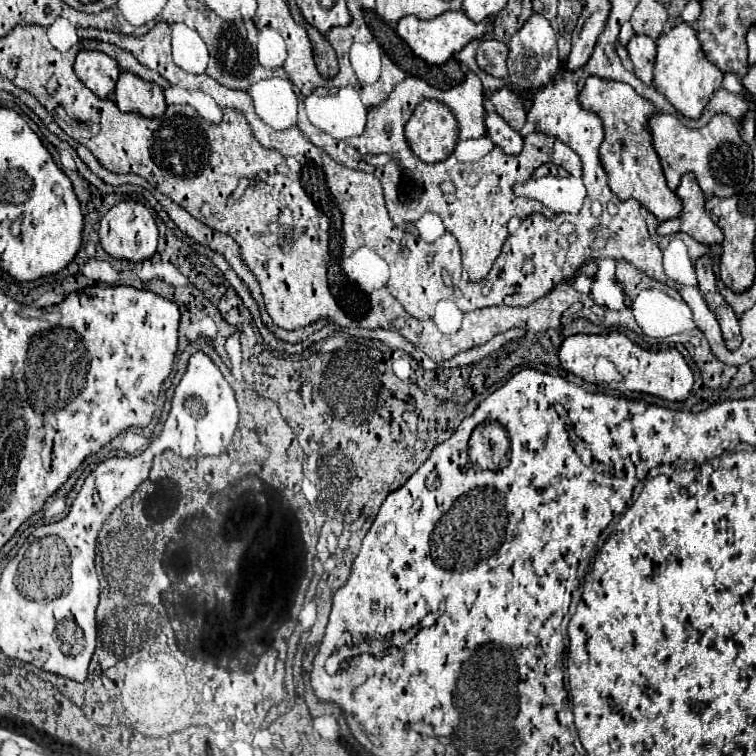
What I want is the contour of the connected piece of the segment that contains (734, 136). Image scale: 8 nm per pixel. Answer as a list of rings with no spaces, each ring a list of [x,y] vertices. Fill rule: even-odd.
[[[656,113],[650,117],[648,127],[652,131],[654,149],[662,161],[662,169],[668,187],[676,191],[684,173],[694,173],[700,189],[706,197],[732,197],[744,189],[752,179],[752,165],[748,167],[748,145],[738,133],[738,125],[728,115],[716,115],[702,129],[684,127],[678,117],[668,113]]]

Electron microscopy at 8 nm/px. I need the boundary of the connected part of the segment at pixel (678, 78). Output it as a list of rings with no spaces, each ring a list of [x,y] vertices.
[[[680,23],[672,31],[660,35],[658,55],[654,65],[654,87],[688,119],[700,119],[714,91],[720,87],[722,71],[706,59],[702,45],[690,25]]]

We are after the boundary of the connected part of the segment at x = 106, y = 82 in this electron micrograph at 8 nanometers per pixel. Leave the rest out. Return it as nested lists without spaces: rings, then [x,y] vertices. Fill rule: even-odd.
[[[80,51],[74,63],[76,77],[100,99],[106,99],[120,77],[118,63],[100,51]]]

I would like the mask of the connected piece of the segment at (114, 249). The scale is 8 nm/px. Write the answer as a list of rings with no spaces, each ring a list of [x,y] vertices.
[[[122,201],[114,205],[102,217],[98,235],[100,235],[100,245],[114,259],[144,261],[144,259],[150,259],[158,247],[158,227],[154,223],[154,217],[148,213],[148,209],[142,203],[136,203],[136,201]]]

